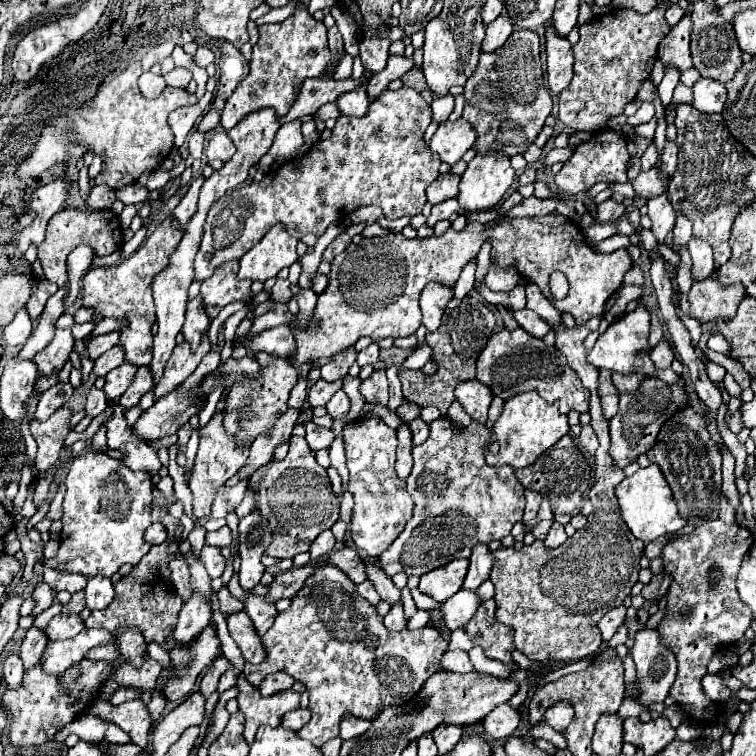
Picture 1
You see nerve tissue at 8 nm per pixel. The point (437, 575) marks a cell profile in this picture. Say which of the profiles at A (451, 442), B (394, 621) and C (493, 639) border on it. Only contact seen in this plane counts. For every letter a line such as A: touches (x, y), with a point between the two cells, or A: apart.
A: touches (444, 564)
B: apart
C: apart

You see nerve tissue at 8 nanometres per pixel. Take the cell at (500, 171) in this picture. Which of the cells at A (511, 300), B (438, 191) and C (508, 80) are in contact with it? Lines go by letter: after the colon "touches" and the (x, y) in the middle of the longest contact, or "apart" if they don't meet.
A: apart
B: touches (458, 187)
C: touches (494, 151)

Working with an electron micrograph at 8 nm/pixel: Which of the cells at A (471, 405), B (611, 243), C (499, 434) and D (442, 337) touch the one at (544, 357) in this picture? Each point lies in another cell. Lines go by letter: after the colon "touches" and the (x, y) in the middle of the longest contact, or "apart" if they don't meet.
A: touches (485, 385)
B: apart
C: touches (542, 397)
D: touches (479, 355)

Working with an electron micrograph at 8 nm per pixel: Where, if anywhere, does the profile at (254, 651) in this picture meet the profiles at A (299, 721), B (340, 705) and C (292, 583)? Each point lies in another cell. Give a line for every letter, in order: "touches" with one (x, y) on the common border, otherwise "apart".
A: apart
B: touches (265, 650)
C: apart

